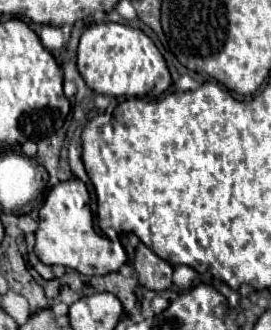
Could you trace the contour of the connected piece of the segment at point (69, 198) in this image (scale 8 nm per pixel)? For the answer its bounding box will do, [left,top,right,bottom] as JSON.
[35,178,127,276]

